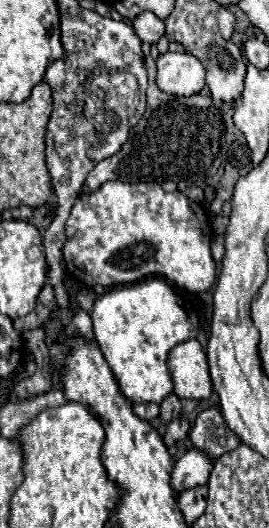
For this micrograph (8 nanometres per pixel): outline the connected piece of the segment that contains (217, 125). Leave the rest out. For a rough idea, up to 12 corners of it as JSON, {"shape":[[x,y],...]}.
{"shape":[[156,87],[148,107],[82,193],[110,179],[206,185],[224,121],[206,93]]}

